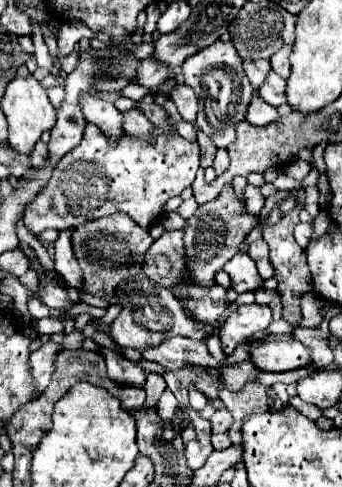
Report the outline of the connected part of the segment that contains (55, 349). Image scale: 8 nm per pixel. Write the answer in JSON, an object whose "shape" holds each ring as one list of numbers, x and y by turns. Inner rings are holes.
{"shape":[[47,341,43,343,37,351,31,353,31,371,35,375,35,381,39,383,39,395,43,393,43,389,47,387,47,383,51,381,53,375,53,365,55,365,55,357,59,355,59,351,63,351,61,343,55,341]]}

